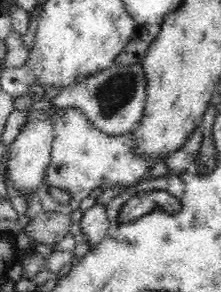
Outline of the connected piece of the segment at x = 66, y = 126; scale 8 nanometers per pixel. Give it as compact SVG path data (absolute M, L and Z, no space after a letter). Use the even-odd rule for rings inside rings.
M66 107L60 116L54 117L51 162L48 164L44 176L44 188L28 196L28 209L26 215L32 218L37 212L61 212L71 214L79 208L80 202L88 196L99 193L104 188L121 185L131 187L147 176L148 171L158 161L150 157L138 157L134 153L133 132L120 134L120 136L107 136L89 122L87 116L74 107ZM55 186L70 192L68 204L54 200L48 193L48 188Z

